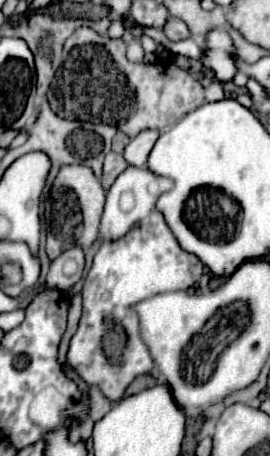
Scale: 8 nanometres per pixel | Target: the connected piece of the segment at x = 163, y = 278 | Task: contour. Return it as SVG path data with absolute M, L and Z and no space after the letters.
M152 211L142 225L132 227L122 239L102 243L84 279L84 311L78 331L70 341L70 367L88 385L96 385L106 399L122 399L130 381L142 373L150 373L154 365L140 337L138 317L130 307L164 291L186 291L200 279L202 271L202 261L182 251L160 211Z

